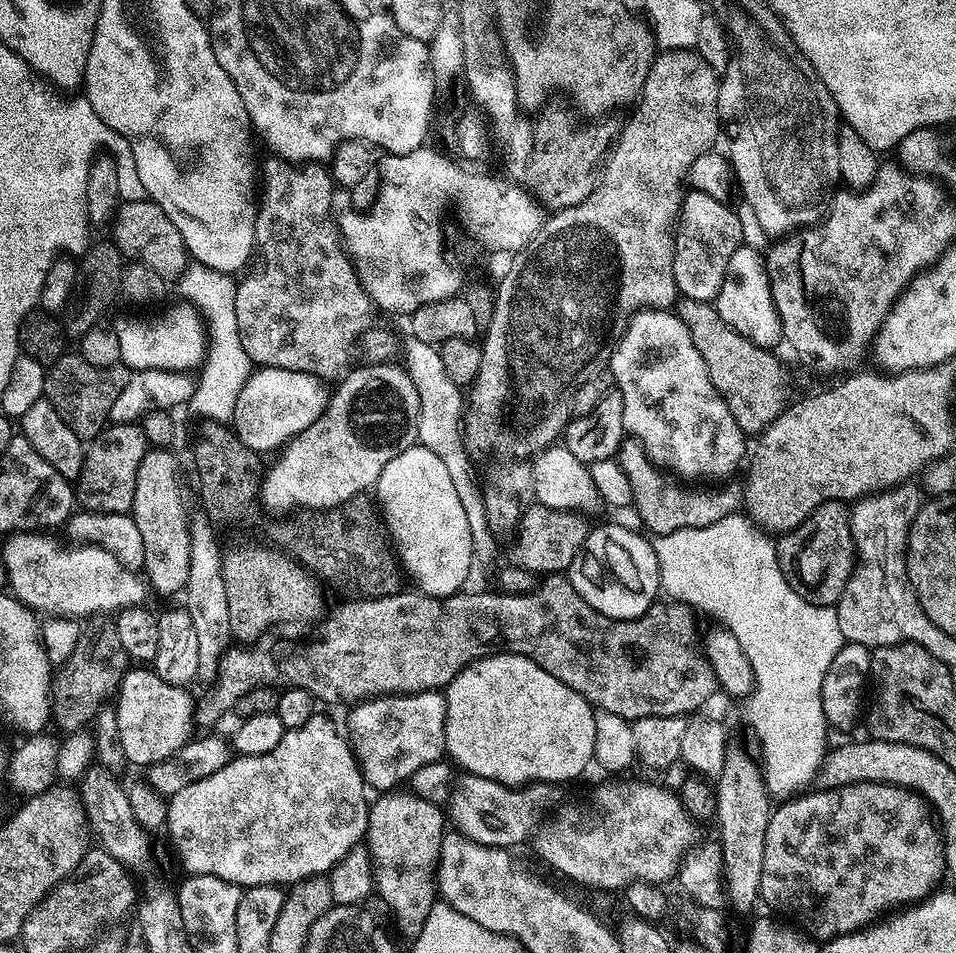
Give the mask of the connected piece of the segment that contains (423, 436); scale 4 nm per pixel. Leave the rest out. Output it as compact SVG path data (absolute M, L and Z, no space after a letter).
M409 335L402 344L403 355L406 356L406 371L414 382L414 390L418 390L418 441L428 448L446 466L446 471L454 482L454 490L458 490L458 498L462 502L462 510L466 510L466 522L470 525L470 542L472 555L477 561L488 564L496 556L498 538L493 535L488 525L488 511L484 508L482 488L476 485L472 474L472 462L469 449L464 442L464 410L466 396L461 385L450 382L446 370L442 366L440 349L435 344L418 342L418 338Z

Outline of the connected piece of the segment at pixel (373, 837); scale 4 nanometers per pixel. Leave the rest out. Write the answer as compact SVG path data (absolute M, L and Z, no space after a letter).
M388 790L371 801L368 809L368 834L366 843L376 874L375 891L380 892L382 899L388 903L388 908L396 912L396 920L405 924L411 930L419 930L426 922L430 910L438 903L438 892L434 887L434 869L440 858L440 847L446 831L446 816L441 805L426 802L416 792L411 790Z

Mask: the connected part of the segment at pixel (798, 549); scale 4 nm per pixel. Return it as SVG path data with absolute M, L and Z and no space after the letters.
M831 500L820 504L818 510L806 518L806 522L783 533L775 541L775 546L784 580L790 582L799 596L823 608L833 607L839 602L858 563L847 503Z

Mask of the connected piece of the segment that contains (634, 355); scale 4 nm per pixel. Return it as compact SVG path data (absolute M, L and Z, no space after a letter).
M645 308L637 312L629 320L627 330L621 336L620 341L617 342L616 349L612 351L610 367L614 386L622 394L622 406L624 407L622 410L622 422L624 423L624 431L629 437L639 440L644 445L644 448L648 452L648 457L652 459L653 464L665 470L673 470L678 474L685 472L688 476L731 477L728 475L739 466L740 459L744 456L746 433L740 429L738 422L734 422L734 414L730 414L730 410L726 406L724 399L718 394L714 382L710 382L710 374L706 370L706 362L702 362L702 354L698 354L697 348L694 347L694 338L690 338L690 330L686 330L686 326L680 321L680 317L676 315L675 311Z

